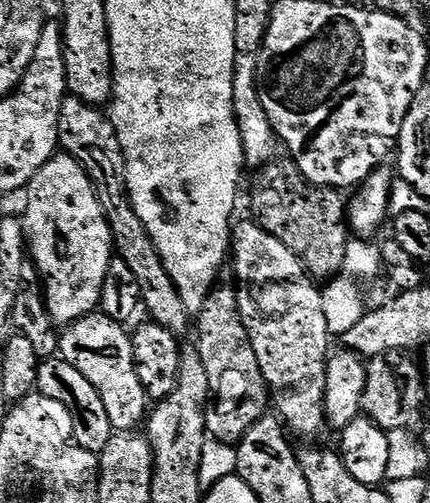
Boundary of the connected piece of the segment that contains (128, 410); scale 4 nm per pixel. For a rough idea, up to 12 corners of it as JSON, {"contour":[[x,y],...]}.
{"contour":[[103,311],[66,326],[57,353],[89,379],[112,430],[149,398],[128,330]]}

